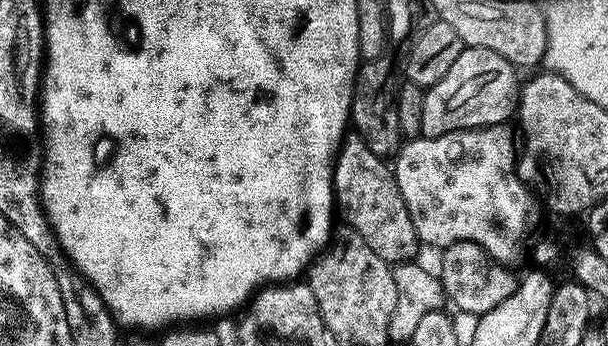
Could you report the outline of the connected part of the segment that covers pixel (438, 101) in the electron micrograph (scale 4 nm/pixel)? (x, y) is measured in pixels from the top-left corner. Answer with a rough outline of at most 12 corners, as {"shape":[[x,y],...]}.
{"shape":[[462,46],[425,91],[421,135],[434,139],[514,118],[518,68]]}

